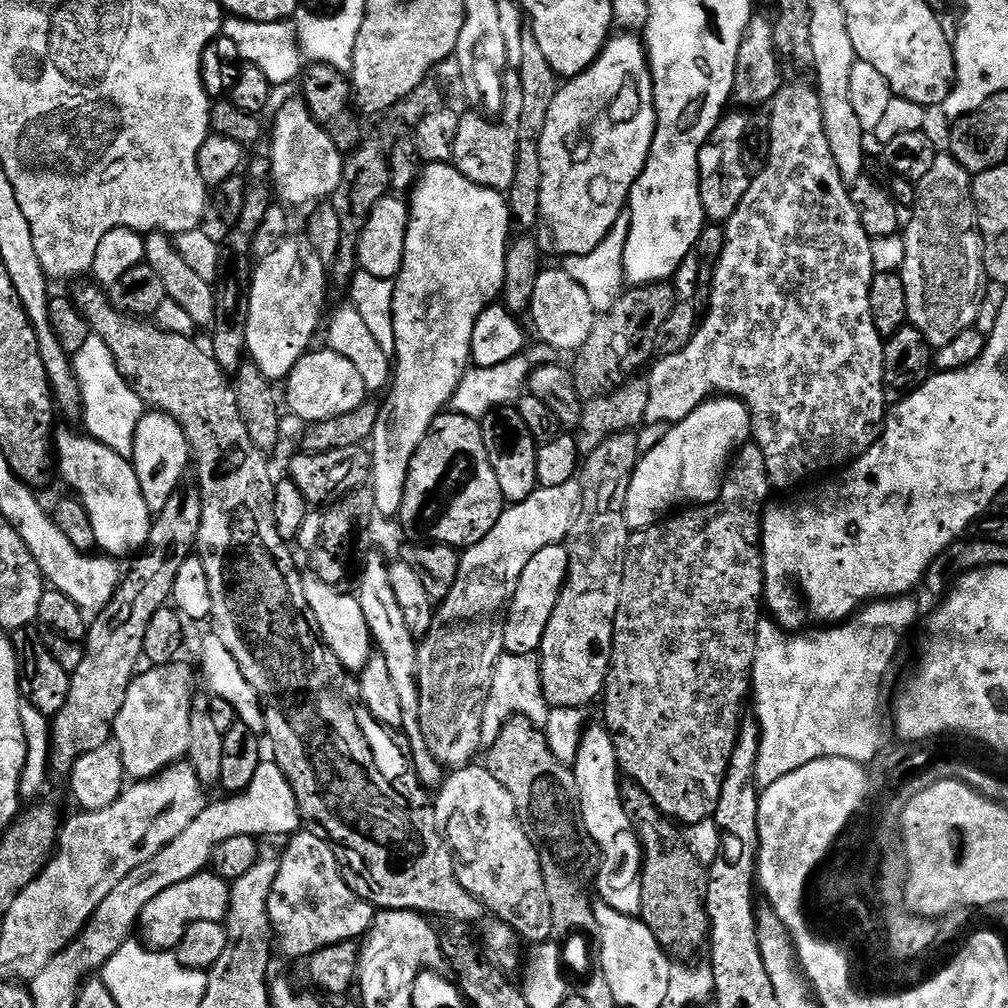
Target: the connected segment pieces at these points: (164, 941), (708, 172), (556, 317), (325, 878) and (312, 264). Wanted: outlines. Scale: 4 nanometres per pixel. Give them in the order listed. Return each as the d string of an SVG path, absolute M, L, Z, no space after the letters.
M215 871L199 872L186 882L178 882L178 886L170 886L170 890L162 890L158 898L153 898L142 910L139 927L144 928L147 947L158 952L171 952L182 942L182 934L194 926L194 922L218 922L224 924L228 919L229 881L216 875Z
M729 111L720 117L718 126L712 131L712 136L704 143L698 154L700 197L705 217L709 221L726 222L730 219L734 210L738 210L742 198L746 198L746 190L750 183L746 166L742 166L742 150L740 149L740 143L744 140L744 132L748 128L749 117L743 111L735 111Z
M545 267L538 274L538 283L534 286L534 298L530 309L530 317L532 316L532 324L536 327L536 332L541 341L556 349L557 353L574 354L586 342L586 338L590 338L590 330L594 330L598 314L594 310L594 306L590 306L590 297L586 295L586 290L582 290L582 286L578 286L578 282L574 282L574 278L570 278L570 274L564 272L563 267L556 268Z
M301 830L282 852L278 878L272 887L268 917L275 947L292 960L303 961L326 946L347 940L359 941L372 927L374 909L344 881L336 851L314 833Z
M285 239L277 244L269 256L263 257L255 265L252 288L248 291L247 355L271 382L287 381L294 366L304 357L305 352L313 347L312 339L316 336L316 327L319 326L320 315L324 312L324 295L327 294L328 288L330 289L330 276L325 264L318 258L311 244L300 240Z

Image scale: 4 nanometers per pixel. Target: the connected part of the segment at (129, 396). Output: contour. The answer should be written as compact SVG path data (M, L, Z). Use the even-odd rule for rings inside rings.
M94 334L86 342L86 346L82 346L82 350L75 352L74 367L76 381L80 387L82 424L88 427L84 427L87 435L119 455L131 457L134 450L134 434L138 430L138 422L144 415L146 406L118 370L114 354L110 354L106 342L102 342L102 338Z

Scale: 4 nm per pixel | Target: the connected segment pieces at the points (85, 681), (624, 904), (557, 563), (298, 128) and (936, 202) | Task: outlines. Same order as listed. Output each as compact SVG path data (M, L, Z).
M188 483L177 488L174 494L170 494L170 502L166 502L166 506L162 506L162 510L155 513L146 551L135 557L136 565L129 572L127 569L126 579L117 588L116 597L105 608L100 609L93 619L97 620L92 620L87 629L85 657L70 674L72 681L70 694L66 694L66 706L62 706L62 710L58 710L58 714L50 720L50 768L53 773L71 773L74 762L83 752L98 750L113 739L112 727L118 718L118 710L122 710L122 702L126 702L126 690L137 675L141 667L139 664L142 664L146 626L150 618L154 618L154 614L158 614L158 610L169 603L182 564L191 558L198 548L196 539L202 526L202 494L195 483Z
M589 727L581 738L581 748L574 765L582 802L582 818L598 853L598 871L594 876L594 888L599 899L618 910L618 914L639 917L642 910L640 874L644 867L644 849L640 847L640 839L636 836L630 818L622 806L622 773L620 765L616 762L612 735L607 727L599 727Z
M564 544L546 546L546 550L538 550L534 558L530 558L530 566L522 570L522 578L518 582L518 590L514 594L512 604L508 608L508 619L504 621L504 651L514 655L535 653L540 646L540 639L546 630L546 622L550 622L550 614L558 602L564 582L568 579L568 550Z
M303 98L288 100L276 112L270 139L272 175L275 195L284 200L327 201L338 190L344 173L345 153L338 150L327 129L320 125Z
M937 154L934 170L915 185L916 205L912 217L907 217L902 235L905 240L905 262L899 269L906 286L908 324L917 328L930 342L933 350L939 350L954 342L963 331L971 329L978 318L984 284L984 245L980 238L980 214L972 197L972 176L953 156Z

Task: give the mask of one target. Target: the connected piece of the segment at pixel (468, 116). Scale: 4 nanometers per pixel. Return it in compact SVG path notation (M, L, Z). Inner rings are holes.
M516 70L503 73L503 80L500 120L487 120L486 117L479 116L484 114L476 110L468 110L472 111L468 113L465 111L458 122L458 135L454 138L454 154L450 163L463 176L470 178L470 182L478 182L478 186L507 193L508 188L514 186L514 166L518 166L522 86L519 71Z

